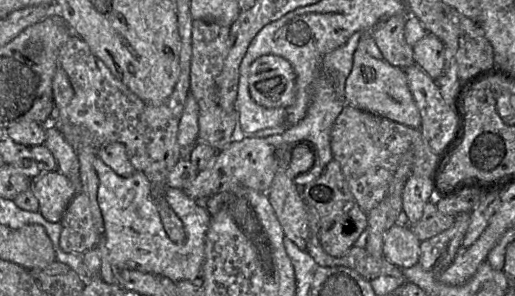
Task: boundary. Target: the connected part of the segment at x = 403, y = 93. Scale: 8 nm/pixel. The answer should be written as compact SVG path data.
M374 29L362 30L358 47L353 56L353 65L348 75L343 100L346 104L385 117L411 128L420 128L421 116L408 87L405 70L384 59L376 59L366 52L367 40L373 37Z

